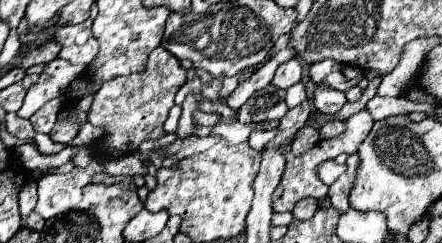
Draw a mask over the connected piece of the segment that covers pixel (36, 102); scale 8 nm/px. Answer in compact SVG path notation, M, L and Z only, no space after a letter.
M61 58L48 63L38 82L29 88L17 116L31 118L45 102L64 94L70 83L85 69L84 66L71 65Z

